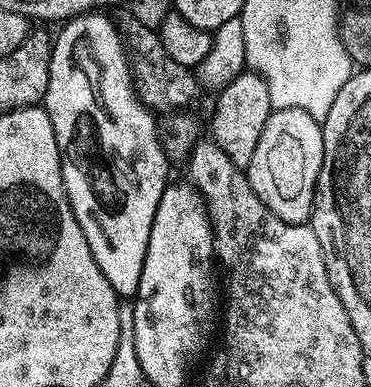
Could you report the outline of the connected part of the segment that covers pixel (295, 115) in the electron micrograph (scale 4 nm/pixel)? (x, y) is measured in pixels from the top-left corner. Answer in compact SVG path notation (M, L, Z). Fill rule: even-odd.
M283 108L274 110L267 124L263 124L263 136L259 136L247 173L255 196L259 196L279 220L300 226L308 223L313 213L313 193L317 190L322 164L321 123L307 116L303 108Z

